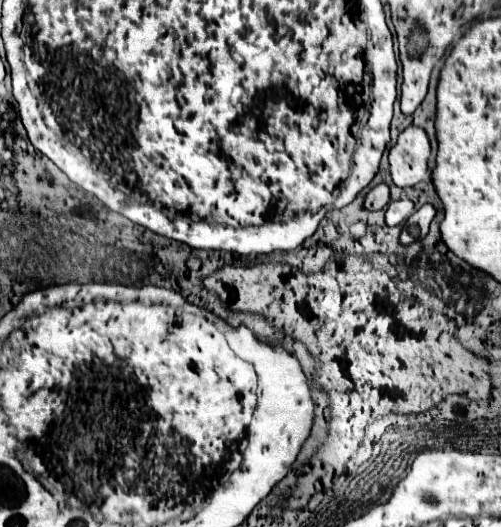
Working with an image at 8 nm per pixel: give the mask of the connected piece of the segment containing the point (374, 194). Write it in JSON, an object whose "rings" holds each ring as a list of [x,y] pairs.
{"rings":[[[380,183],[380,185],[376,185],[374,189],[370,189],[370,191],[366,193],[362,205],[364,205],[364,209],[368,209],[368,211],[378,211],[378,209],[386,207],[388,201],[390,201],[390,189],[388,189],[388,185]]]}

